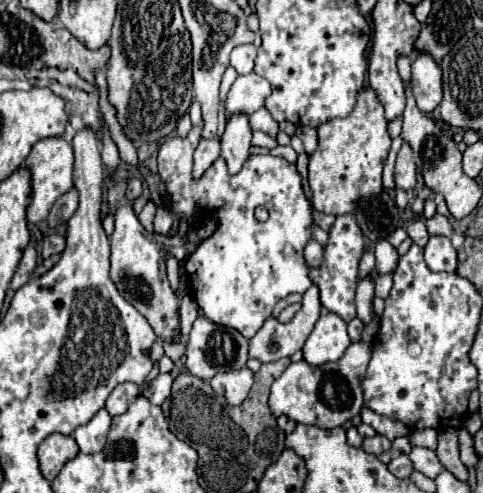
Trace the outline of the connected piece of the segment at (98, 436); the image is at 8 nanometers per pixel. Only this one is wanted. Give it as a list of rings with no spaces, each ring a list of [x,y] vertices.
[[[102,408],[102,410],[98,410],[98,414],[88,424],[78,426],[74,430],[74,440],[80,448],[80,452],[86,452],[86,454],[100,452],[106,446],[110,422],[112,422],[112,416],[108,414],[106,408]]]

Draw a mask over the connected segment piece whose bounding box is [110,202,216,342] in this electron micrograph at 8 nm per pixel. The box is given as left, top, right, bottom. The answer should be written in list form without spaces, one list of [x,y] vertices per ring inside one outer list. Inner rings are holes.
[[[124,202],[116,214],[116,228],[110,236],[110,246],[112,246],[112,282],[116,284],[118,292],[122,298],[126,298],[152,326],[154,334],[158,336],[160,342],[180,342],[182,332],[180,332],[180,302],[178,296],[174,294],[168,276],[166,276],[166,260],[168,258],[185,259],[191,254],[202,240],[208,238],[214,232],[212,222],[204,222],[196,230],[188,230],[182,238],[158,234],[158,232],[148,232],[140,220],[136,218],[132,206]]]

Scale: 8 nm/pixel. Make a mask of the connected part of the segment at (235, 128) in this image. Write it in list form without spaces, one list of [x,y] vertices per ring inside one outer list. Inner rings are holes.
[[[234,112],[226,120],[226,130],[224,130],[224,142],[222,142],[222,158],[228,164],[228,172],[236,174],[244,160],[248,158],[252,142],[252,128],[250,128],[250,118],[244,112]]]

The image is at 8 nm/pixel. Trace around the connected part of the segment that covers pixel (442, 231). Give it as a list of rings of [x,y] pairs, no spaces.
[[[436,214],[434,218],[426,220],[426,226],[428,226],[428,232],[430,232],[430,234],[440,234],[440,236],[448,236],[448,238],[454,234],[452,224],[450,224],[448,218],[442,216],[442,214]]]

